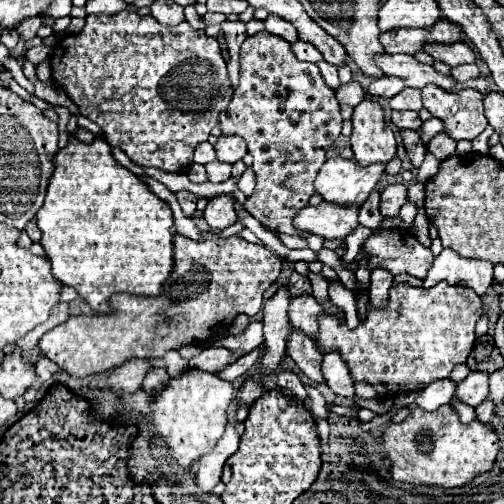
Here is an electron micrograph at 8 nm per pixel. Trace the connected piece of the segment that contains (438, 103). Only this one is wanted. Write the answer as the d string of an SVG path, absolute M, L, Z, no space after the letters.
M436 84L422 88L424 108L434 118L444 120L444 132L454 140L474 140L488 126L483 98L474 88L460 92L444 92L442 88L436 88Z

